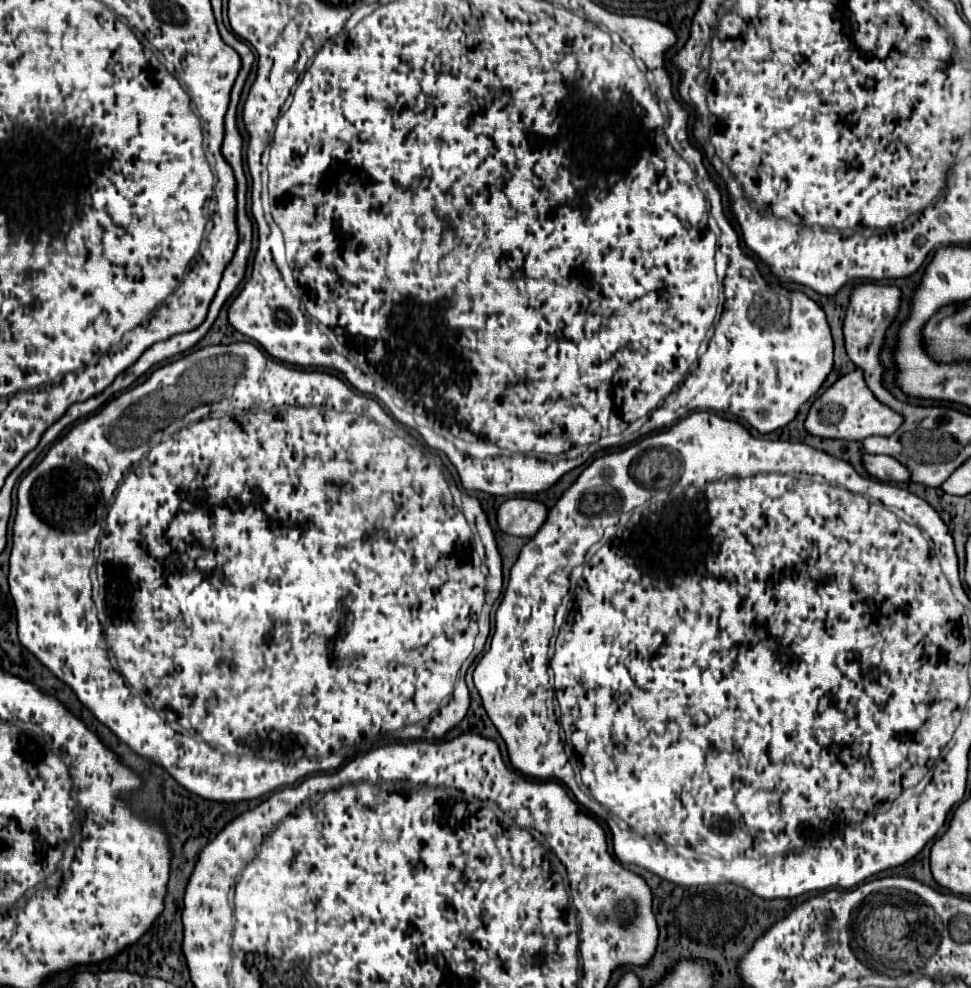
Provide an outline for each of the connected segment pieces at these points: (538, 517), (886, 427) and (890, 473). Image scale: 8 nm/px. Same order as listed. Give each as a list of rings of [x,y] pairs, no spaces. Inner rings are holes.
[[[507,499],[499,511],[497,521],[501,531],[517,537],[533,537],[547,519],[547,507],[535,499]]]
[[[855,369],[843,375],[835,385],[831,385],[809,409],[805,429],[817,437],[831,437],[831,439],[847,439],[847,441],[863,441],[871,435],[889,437],[895,433],[903,423],[903,415],[881,403],[873,391],[867,387],[863,371]]]
[[[865,455],[863,457],[863,463],[865,463],[865,469],[881,479],[881,481],[887,481],[887,483],[905,483],[905,481],[911,481],[911,471],[895,461],[895,457],[887,457],[887,455]]]

